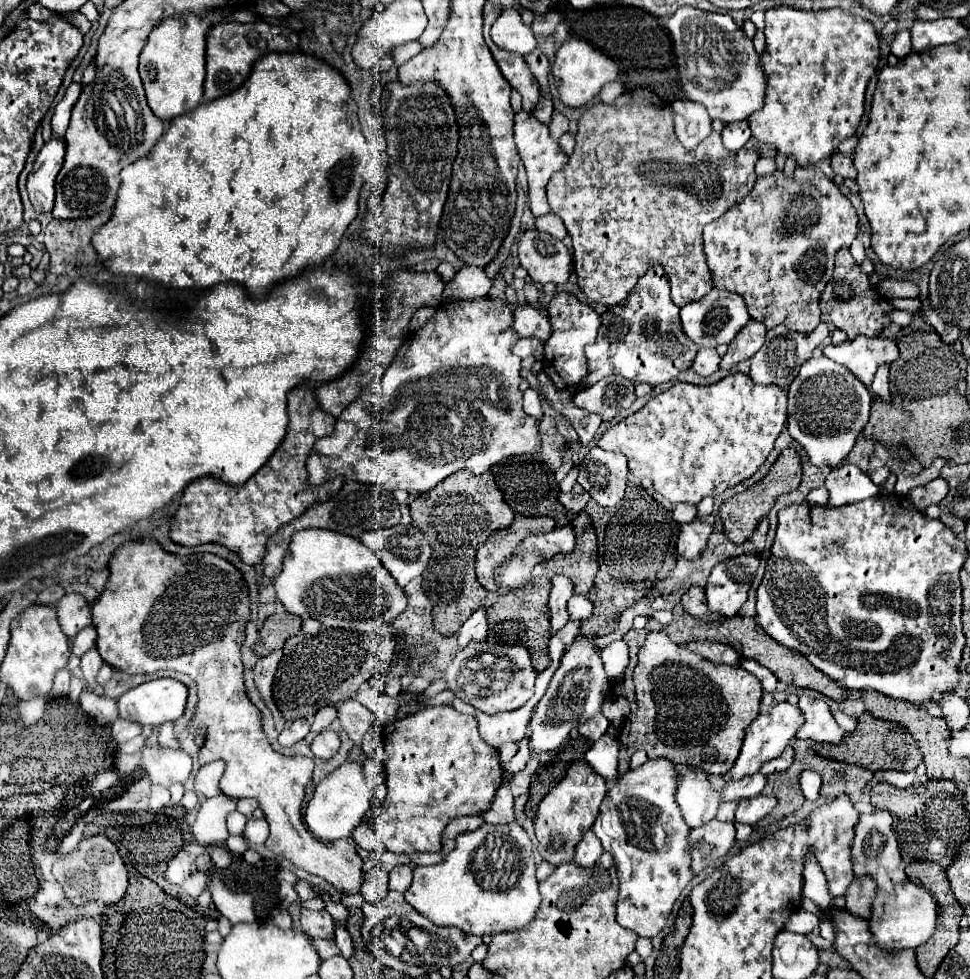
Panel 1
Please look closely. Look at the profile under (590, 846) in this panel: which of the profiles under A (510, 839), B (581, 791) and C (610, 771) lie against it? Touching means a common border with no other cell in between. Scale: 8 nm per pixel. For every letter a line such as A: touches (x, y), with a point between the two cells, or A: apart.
A: apart
B: touches (578, 843)
C: apart

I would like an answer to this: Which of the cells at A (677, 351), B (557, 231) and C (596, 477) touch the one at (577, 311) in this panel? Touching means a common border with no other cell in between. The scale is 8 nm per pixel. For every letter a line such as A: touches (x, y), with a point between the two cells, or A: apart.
A: touches (584, 351)
B: apart
C: apart

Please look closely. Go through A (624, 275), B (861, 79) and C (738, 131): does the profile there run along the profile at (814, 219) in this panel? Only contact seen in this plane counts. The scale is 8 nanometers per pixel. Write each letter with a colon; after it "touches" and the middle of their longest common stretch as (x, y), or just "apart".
A: touches (715, 220)
B: touches (806, 166)
C: apart

